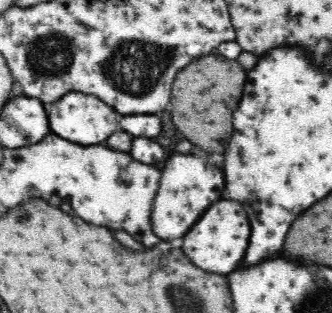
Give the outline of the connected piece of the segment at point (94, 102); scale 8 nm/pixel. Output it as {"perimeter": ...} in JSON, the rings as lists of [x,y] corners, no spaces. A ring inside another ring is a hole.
{"perimeter":[[[67,93],[63,99],[47,107],[47,115],[49,115],[49,125],[53,133],[57,133],[59,137],[71,139],[73,143],[83,143],[83,145],[103,143],[111,133],[119,129],[117,111],[105,105],[101,99],[93,95],[83,95],[83,93]]]}

